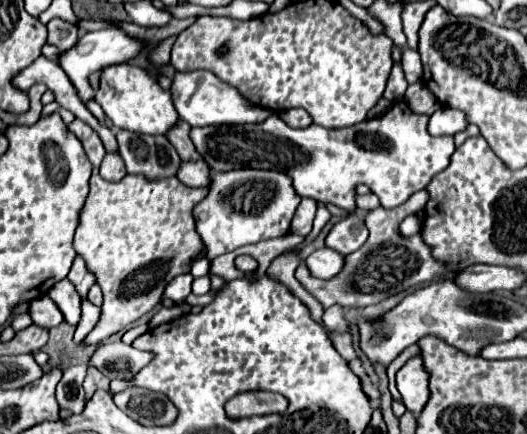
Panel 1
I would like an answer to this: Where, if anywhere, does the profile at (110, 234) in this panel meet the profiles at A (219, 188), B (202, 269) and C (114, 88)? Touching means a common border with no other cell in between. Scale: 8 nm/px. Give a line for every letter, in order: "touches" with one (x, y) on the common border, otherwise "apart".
A: touches (194, 221)
B: touches (192, 261)
C: apart

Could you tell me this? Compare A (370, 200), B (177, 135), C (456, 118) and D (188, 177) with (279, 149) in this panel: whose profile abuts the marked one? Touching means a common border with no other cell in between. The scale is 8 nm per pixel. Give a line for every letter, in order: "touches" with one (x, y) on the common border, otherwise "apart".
A: touches (378, 198)
B: touches (194, 144)
C: touches (435, 135)
D: touches (207, 164)

